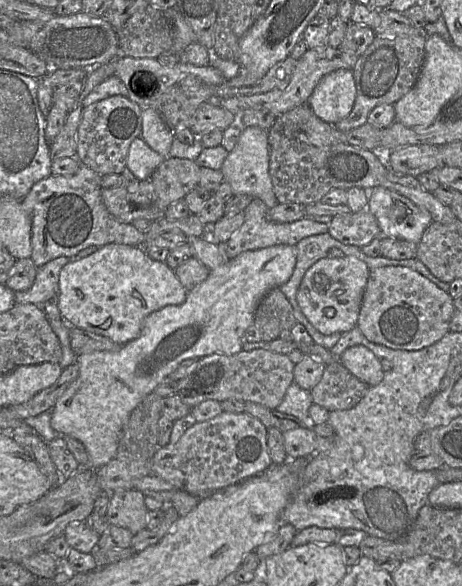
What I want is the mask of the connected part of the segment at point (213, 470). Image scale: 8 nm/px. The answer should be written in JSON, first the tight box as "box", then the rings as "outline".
{"box":[151,411,272,498],"outline":[[[222,411],[212,419],[196,422],[175,444],[159,447],[151,460],[151,474],[198,498],[237,484],[272,465],[267,430],[258,419],[242,413]]]}

